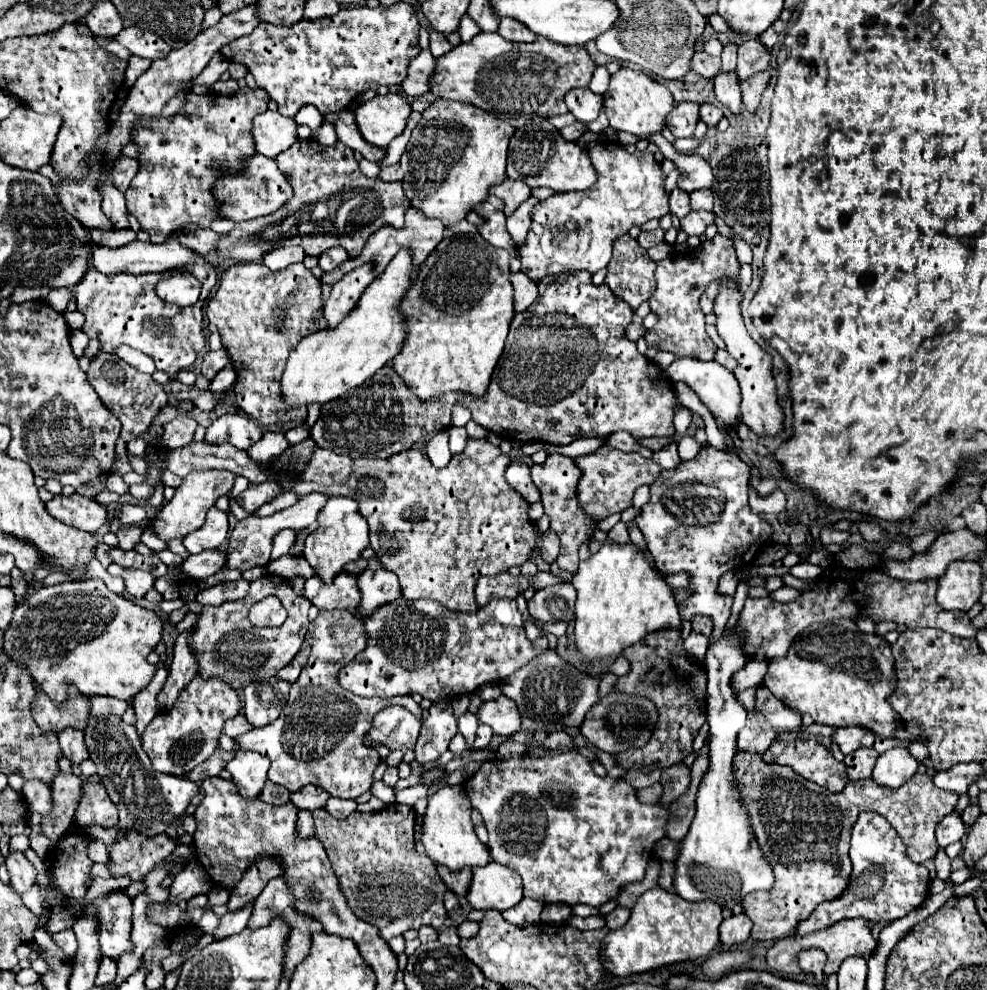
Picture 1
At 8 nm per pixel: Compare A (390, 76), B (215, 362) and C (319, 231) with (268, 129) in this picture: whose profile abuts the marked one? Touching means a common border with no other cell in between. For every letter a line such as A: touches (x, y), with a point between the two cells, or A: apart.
A: touches (283, 115)
B: apart
C: touches (285, 149)

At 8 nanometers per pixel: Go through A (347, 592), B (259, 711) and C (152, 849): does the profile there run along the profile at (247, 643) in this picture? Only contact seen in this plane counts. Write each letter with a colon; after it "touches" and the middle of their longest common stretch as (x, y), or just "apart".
A: touches (306, 599)
B: touches (257, 681)
C: apart

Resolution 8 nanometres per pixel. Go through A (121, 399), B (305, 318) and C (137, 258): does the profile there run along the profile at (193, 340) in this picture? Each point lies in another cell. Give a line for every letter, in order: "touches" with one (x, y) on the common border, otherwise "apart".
A: touches (108, 352)
B: touches (204, 315)
C: touches (124, 273)

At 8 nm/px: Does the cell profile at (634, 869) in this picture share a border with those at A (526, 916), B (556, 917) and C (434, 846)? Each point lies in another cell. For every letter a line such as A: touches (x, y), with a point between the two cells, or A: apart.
A: touches (534, 899)
B: touches (560, 902)
C: touches (467, 796)

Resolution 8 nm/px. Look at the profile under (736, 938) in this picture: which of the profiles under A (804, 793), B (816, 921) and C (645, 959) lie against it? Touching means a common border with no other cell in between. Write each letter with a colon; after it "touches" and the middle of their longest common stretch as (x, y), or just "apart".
A: touches (752, 922)
B: apart
C: touches (718, 932)

